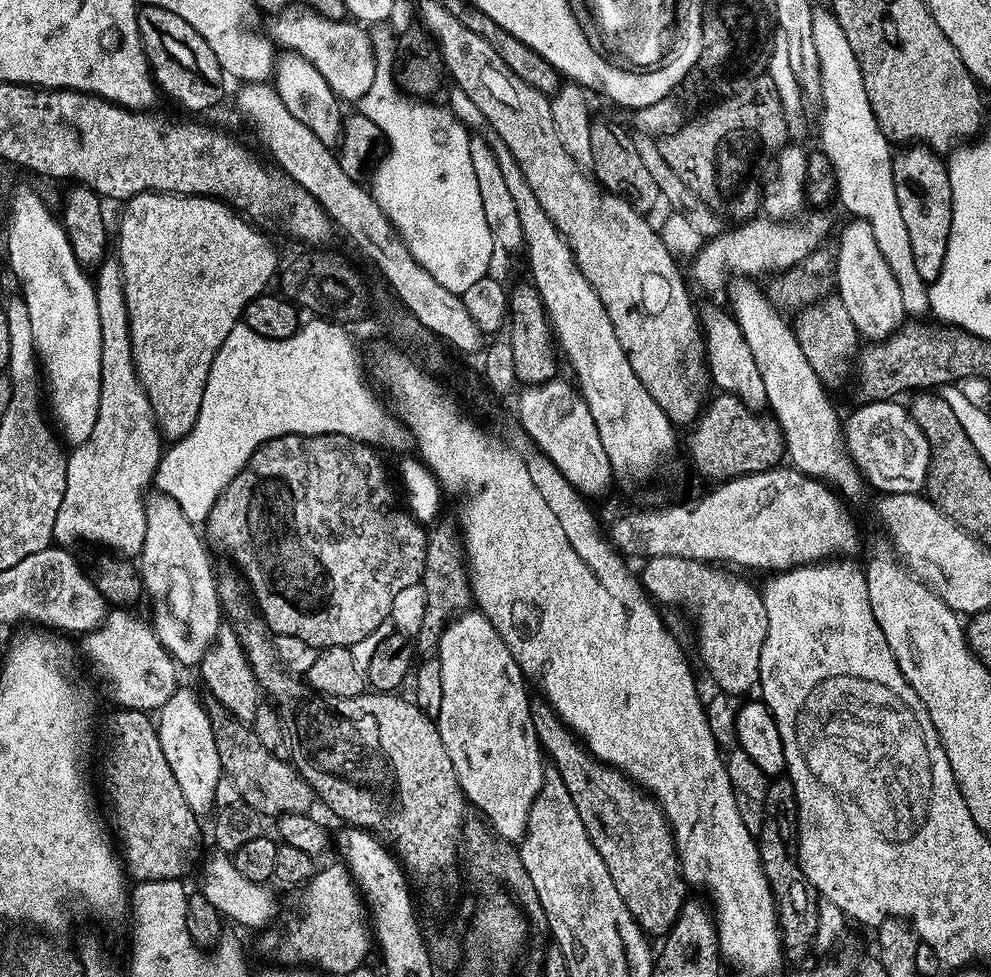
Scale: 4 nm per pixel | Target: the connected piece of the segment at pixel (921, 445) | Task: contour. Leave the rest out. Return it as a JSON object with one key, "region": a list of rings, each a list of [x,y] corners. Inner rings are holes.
{"region":[[[893,399],[865,401],[864,403],[861,403],[862,406],[856,409],[848,418],[846,416],[842,424],[842,437],[844,440],[845,451],[854,462],[856,468],[859,469],[861,475],[865,479],[865,483],[870,488],[876,488],[878,490],[877,493],[883,495],[888,495],[890,493],[921,493],[925,489],[925,486],[927,485],[927,480],[931,473],[932,448],[929,446],[925,434],[923,434],[922,430],[919,429],[918,424],[914,422],[911,411],[905,405],[903,407],[900,402],[901,401]]]}

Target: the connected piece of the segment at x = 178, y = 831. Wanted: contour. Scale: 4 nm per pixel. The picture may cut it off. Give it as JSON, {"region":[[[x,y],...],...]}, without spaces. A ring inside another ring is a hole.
{"region":[[[128,708],[114,712],[108,724],[104,788],[108,791],[108,812],[112,815],[110,828],[123,867],[136,882],[180,880],[195,864],[197,867],[201,859],[201,821],[186,804],[162,754],[153,717],[147,712]]]}

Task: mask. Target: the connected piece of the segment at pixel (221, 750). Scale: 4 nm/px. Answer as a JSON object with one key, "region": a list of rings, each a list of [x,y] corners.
{"region":[[[223,710],[211,713],[214,738],[217,740],[218,757],[221,758],[223,775],[236,787],[241,801],[261,818],[279,818],[291,812],[307,813],[314,804],[312,787],[300,777],[287,759],[279,760],[275,751],[258,742],[255,731],[247,723],[228,715]]]}

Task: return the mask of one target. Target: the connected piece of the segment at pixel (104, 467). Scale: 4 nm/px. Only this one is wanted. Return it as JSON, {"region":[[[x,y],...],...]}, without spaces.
{"region":[[[100,290],[96,301],[102,330],[98,422],[94,422],[90,438],[75,445],[68,456],[66,494],[62,494],[62,506],[58,506],[58,518],[54,518],[52,539],[60,546],[85,540],[101,544],[101,549],[121,558],[136,558],[146,542],[144,491],[153,483],[160,464],[162,437],[134,366],[126,294],[123,290]]]}

